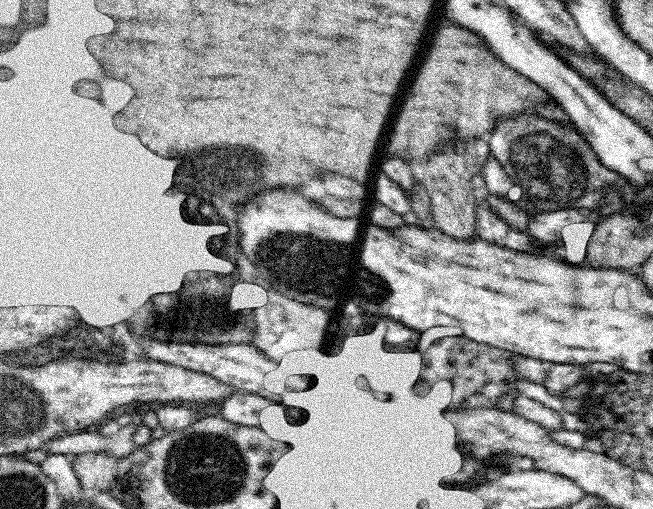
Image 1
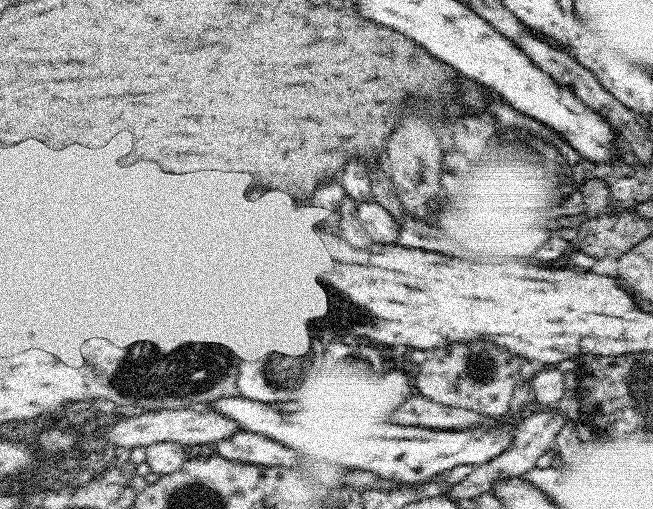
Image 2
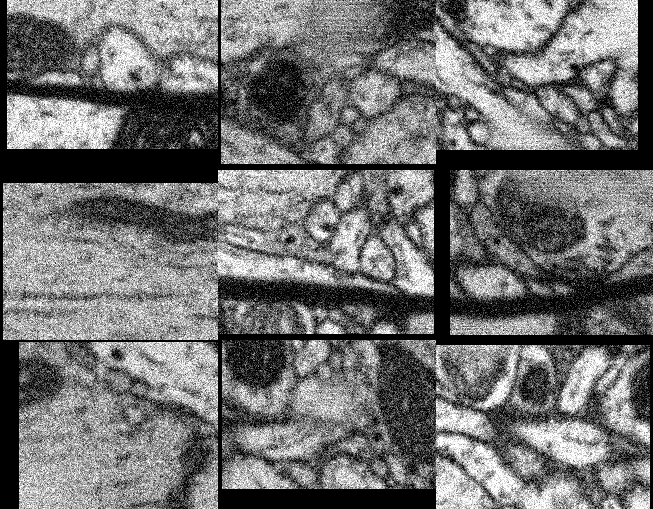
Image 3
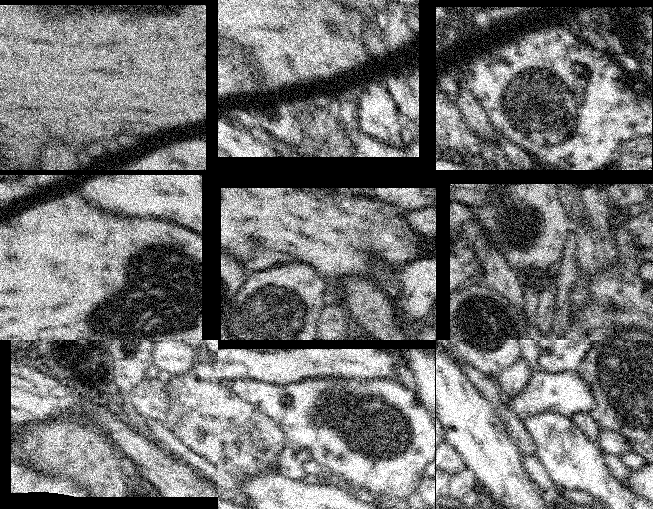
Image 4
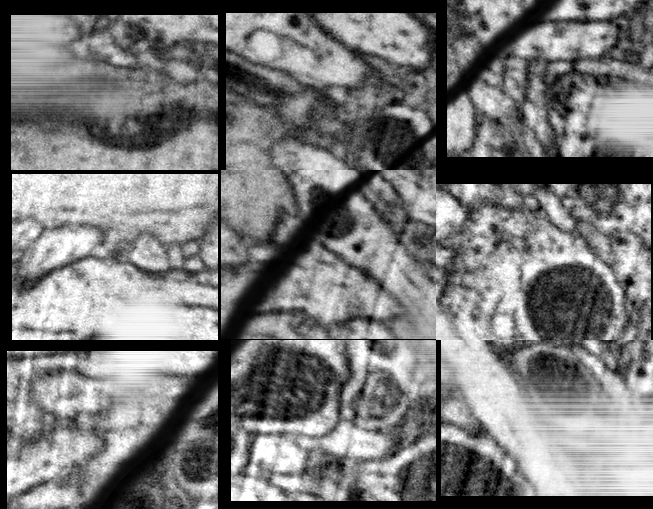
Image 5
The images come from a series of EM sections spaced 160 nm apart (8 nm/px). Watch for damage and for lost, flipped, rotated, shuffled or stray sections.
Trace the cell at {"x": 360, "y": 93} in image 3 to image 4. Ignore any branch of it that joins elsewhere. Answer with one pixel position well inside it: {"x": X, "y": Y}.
{"x": 174, "y": 356}

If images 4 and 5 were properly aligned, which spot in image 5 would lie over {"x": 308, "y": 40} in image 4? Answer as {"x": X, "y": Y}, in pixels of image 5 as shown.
{"x": 380, "y": 138}

